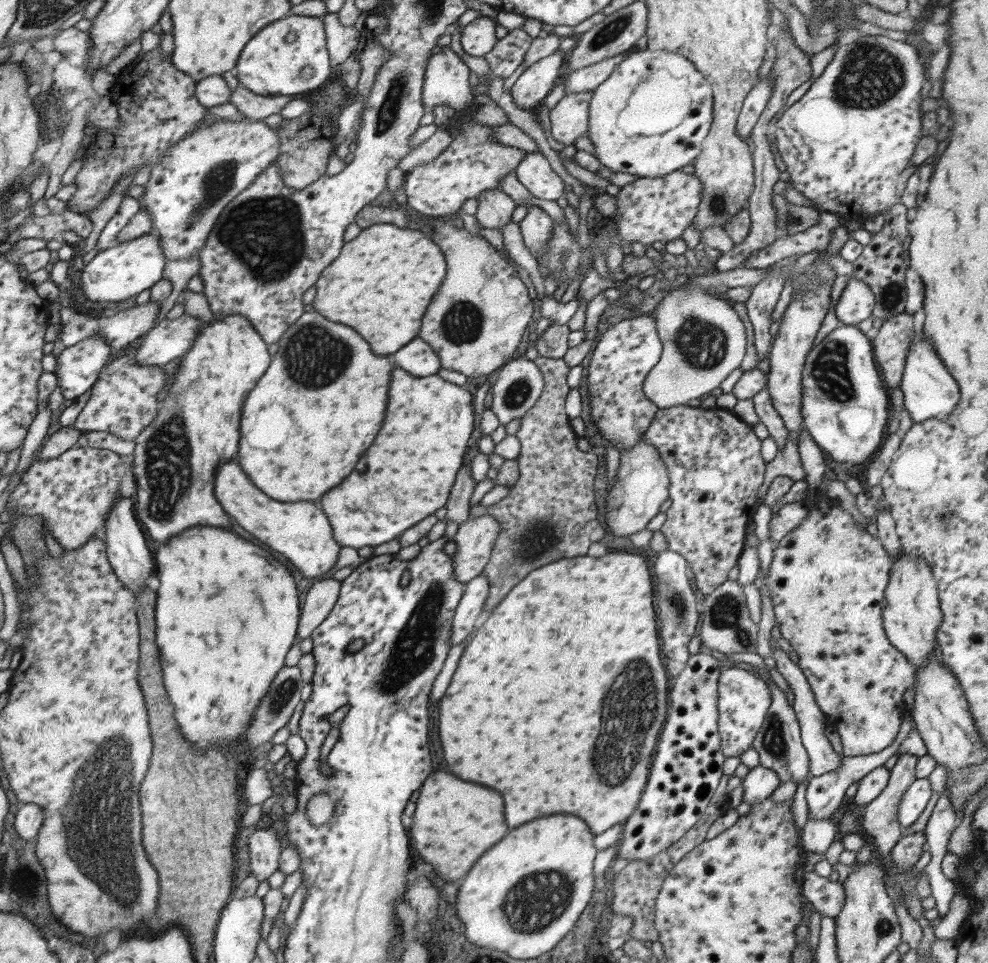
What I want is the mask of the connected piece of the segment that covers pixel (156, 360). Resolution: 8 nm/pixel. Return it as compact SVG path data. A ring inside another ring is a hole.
M185 312L178 318L164 318L160 324L144 335L136 354L140 365L163 367L170 361L184 356L198 336L204 323Z

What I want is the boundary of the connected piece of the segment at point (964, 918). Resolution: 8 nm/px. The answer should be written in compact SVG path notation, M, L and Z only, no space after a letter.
M957 894L952 899L950 911L944 918L937 921L934 926L934 934L940 940L954 939L966 926L971 916L970 899Z

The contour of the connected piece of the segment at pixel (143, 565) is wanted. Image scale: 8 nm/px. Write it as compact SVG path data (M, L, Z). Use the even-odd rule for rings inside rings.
M120 497L115 505L111 506L105 522L103 539L107 548L107 557L112 569L129 589L132 589L136 596L139 590L146 587L146 579L156 572L150 548L146 545L144 532L135 518L134 502L131 497Z

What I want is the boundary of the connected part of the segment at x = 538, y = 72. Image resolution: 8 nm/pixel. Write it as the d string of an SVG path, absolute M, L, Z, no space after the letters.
M558 50L520 72L511 88L512 100L518 108L535 112L545 101L561 80L560 66L564 64L564 55Z

